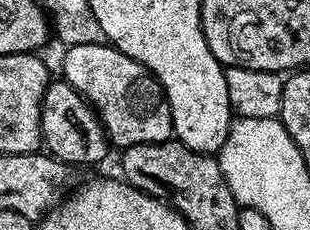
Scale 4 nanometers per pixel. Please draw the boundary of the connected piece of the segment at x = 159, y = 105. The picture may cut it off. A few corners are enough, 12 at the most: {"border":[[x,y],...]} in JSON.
{"border":[[101,45],[71,46],[62,79],[122,150],[172,139],[152,72]]}

